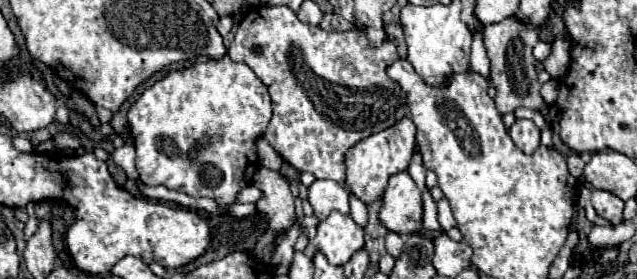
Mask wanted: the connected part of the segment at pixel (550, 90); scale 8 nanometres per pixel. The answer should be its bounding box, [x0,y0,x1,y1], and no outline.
[540,79,559,105]

